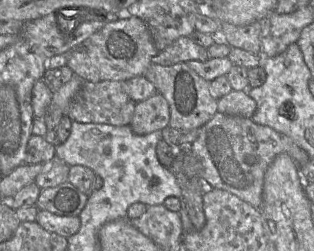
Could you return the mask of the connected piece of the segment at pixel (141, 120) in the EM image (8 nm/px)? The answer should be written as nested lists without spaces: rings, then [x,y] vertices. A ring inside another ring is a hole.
[[[159,93],[137,102],[129,124],[137,135],[146,135],[169,126],[170,108],[166,99]]]

